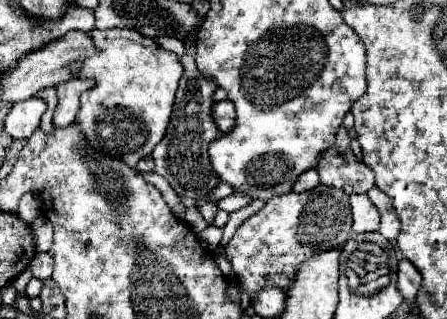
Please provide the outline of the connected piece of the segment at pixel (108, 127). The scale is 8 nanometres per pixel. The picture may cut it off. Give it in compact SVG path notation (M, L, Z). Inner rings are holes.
M93 28L91 32L93 46L97 48L97 54L91 58L85 58L81 62L79 72L75 78L91 78L95 86L91 90L85 90L81 94L81 108L75 118L77 126L85 134L85 140L93 150L99 150L107 156L119 158L123 164L135 168L139 158L153 152L153 148L161 142L165 136L169 116L173 110L173 98L183 74L183 66L179 58L173 52L163 50L153 38L143 38L137 30L99 30Z

